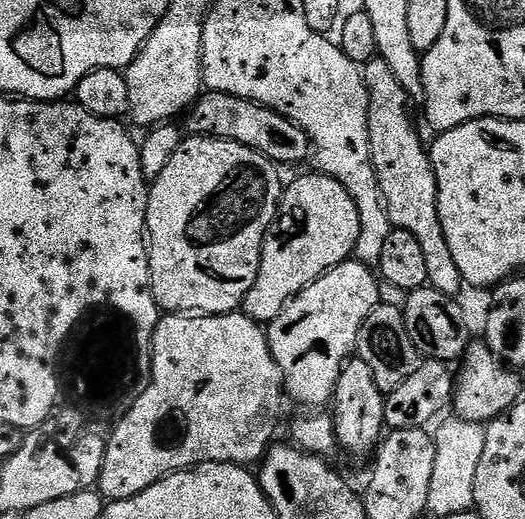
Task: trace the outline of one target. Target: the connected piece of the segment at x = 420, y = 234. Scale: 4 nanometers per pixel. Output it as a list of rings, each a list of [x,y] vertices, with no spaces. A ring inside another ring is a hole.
[[[379,57],[363,64],[364,80],[370,97],[368,106],[368,132],[370,133],[370,149],[372,150],[372,164],[378,177],[380,192],[384,198],[384,208],[390,217],[393,228],[398,231],[411,233],[417,239],[426,260],[428,283],[435,290],[448,296],[459,296],[460,290],[465,290],[466,284],[462,273],[458,273],[458,264],[450,253],[450,245],[446,245],[446,233],[442,233],[442,221],[438,217],[438,189],[436,188],[436,174],[432,168],[432,160],[426,150],[426,143],[420,140],[416,127],[412,124],[412,115],[408,112],[410,100],[406,89],[402,89],[402,81],[394,77],[394,69],[386,65],[386,61]]]

